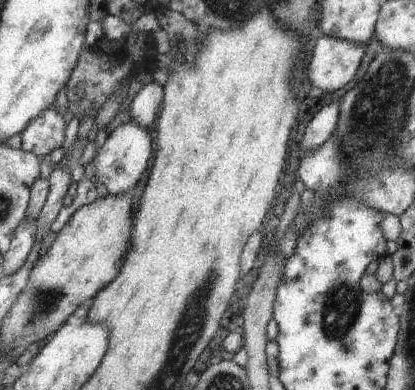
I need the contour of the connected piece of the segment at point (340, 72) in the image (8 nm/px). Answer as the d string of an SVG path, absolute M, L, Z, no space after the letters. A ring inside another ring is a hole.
M318 34L310 62L304 72L307 86L334 92L350 82L364 56L364 45Z

